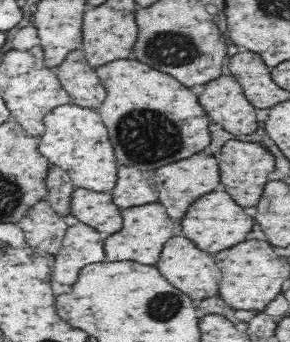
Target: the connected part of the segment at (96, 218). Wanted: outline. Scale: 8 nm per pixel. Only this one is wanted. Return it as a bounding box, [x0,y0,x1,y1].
[70,188,122,234]

